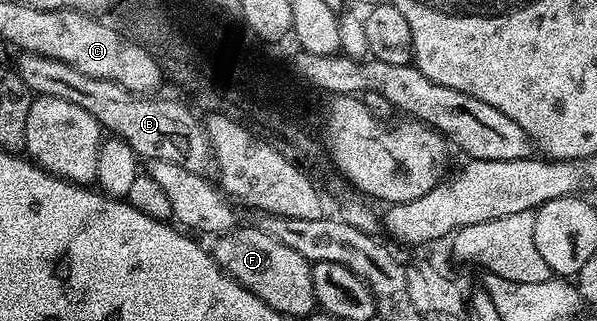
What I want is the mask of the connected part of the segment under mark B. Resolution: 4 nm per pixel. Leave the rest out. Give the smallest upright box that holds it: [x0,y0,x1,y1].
[16,52,212,174]

